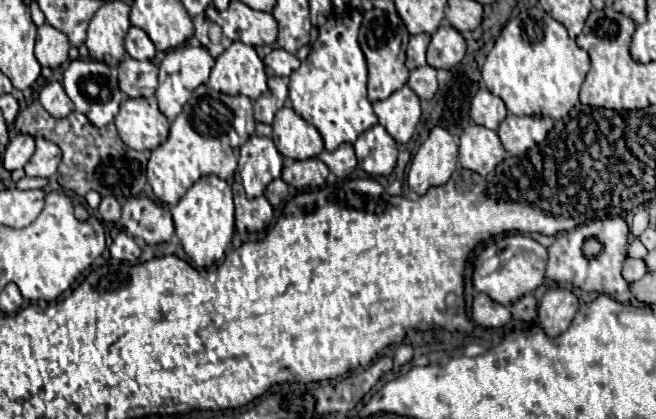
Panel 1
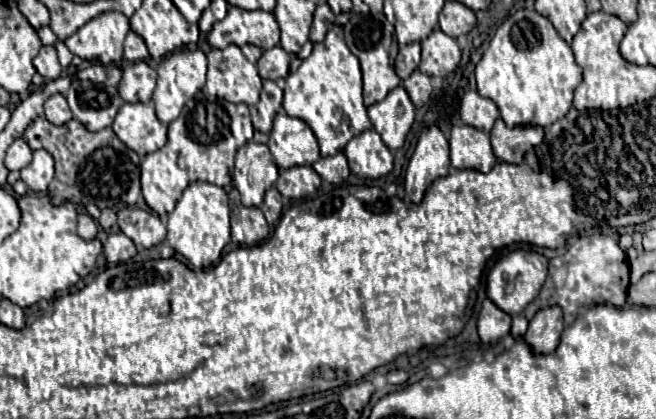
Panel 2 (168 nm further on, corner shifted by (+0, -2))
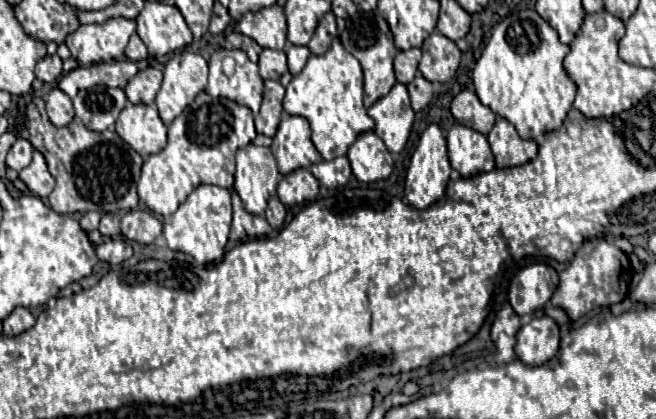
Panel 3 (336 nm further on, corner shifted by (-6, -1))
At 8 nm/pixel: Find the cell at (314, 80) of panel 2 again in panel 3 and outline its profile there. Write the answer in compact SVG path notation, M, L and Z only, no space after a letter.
M338 39L332 41L332 47L324 55L312 55L306 67L288 83L282 101L284 111L288 115L300 115L310 123L310 129L314 129L312 141L322 159L330 161L334 157L346 155L348 147L360 133L374 129L374 121L368 117L362 105L362 85L360 63L342 47Z

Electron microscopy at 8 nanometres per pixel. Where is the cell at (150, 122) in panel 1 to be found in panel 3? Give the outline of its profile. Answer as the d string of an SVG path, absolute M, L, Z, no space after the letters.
M126 105L116 119L116 133L144 159L166 147L166 125L150 105Z

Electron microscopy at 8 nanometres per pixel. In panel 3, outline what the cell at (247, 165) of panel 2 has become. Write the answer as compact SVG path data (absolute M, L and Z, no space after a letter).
M252 143L238 149L234 177L234 191L240 195L244 209L252 215L262 215L280 181L280 171L272 151Z

